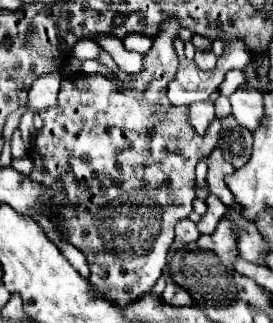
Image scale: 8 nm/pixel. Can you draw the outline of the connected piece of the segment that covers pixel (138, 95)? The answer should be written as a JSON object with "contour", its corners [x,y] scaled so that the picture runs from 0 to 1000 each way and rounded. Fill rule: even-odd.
{"contour":[[[615,53],[564,115],[557,152],[527,170],[520,220],[484,232],[484,257],[542,257],[527,282],[469,269],[425,282],[403,245],[322,226],[278,232],[271,251],[227,251],[212,325],[147,350],[161,393],[139,406],[110,467],[110,492],[125,505],[110,548],[132,567],[154,567],[183,604],[212,604],[212,628],[242,628],[242,653],[227,666],[242,666],[242,715],[256,715],[249,746],[315,789],[330,876],[352,889],[352,901],[432,950],[469,950],[520,913],[549,907],[593,851],[615,814],[615,771],[637,746],[637,697],[652,678],[674,678],[703,659],[703,622],[718,610],[718,505],[799,443],[806,368],[784,368],[762,406],[725,418],[681,375],[681,331],[637,331],[608,319],[608,269],[652,220],[652,170],[637,158],[652,90],[652,59]],[[190,498],[220,498],[220,517],[190,517]]]}

